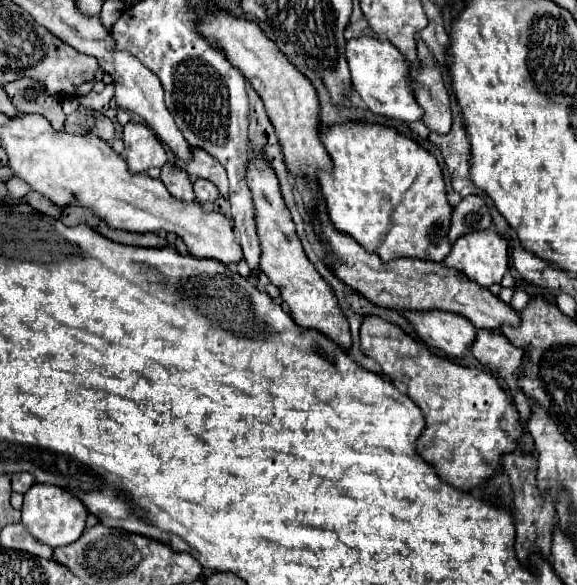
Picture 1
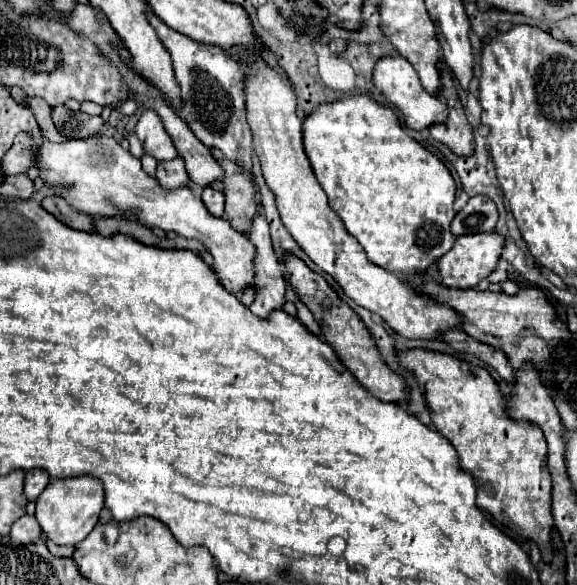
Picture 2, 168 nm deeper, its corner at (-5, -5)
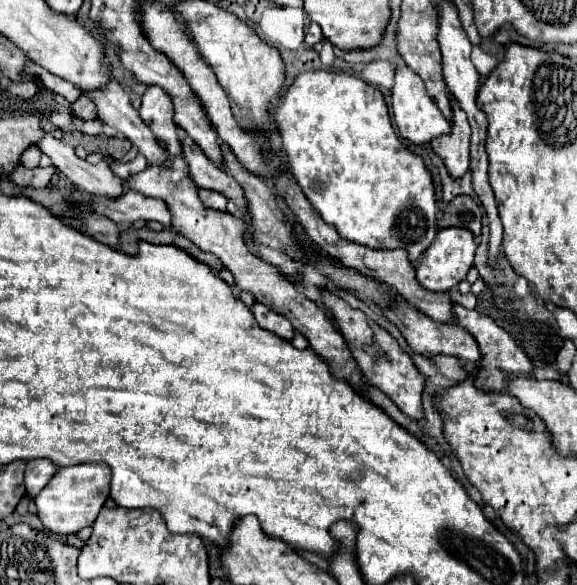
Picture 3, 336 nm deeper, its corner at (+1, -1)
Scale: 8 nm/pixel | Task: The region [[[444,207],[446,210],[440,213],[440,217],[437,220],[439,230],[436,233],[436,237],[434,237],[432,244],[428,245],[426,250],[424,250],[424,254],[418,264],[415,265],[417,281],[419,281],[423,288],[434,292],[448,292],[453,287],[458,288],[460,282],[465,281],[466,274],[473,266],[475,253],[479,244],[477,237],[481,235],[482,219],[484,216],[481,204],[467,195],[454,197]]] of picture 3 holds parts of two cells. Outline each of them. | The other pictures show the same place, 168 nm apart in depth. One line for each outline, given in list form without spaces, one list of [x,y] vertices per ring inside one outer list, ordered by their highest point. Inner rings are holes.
[[[460,195],[444,205],[445,209],[438,217],[438,228],[463,227],[475,237],[481,235],[484,210],[472,197]]]
[[[463,227],[439,228],[432,244],[428,245],[416,268],[416,279],[423,288],[434,292],[448,292],[453,287],[458,288],[465,281],[466,274],[473,266],[478,247],[477,237]]]

